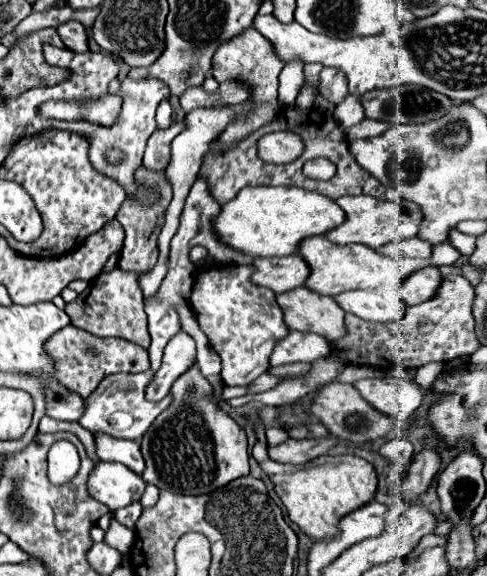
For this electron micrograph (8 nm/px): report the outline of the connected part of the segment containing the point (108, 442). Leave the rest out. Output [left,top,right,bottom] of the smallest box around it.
[95,432,145,474]

